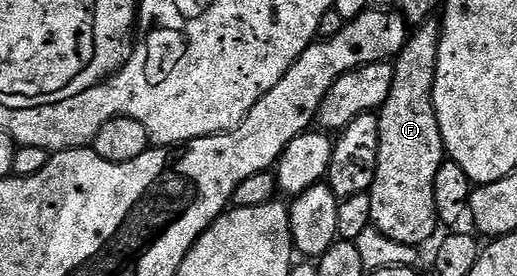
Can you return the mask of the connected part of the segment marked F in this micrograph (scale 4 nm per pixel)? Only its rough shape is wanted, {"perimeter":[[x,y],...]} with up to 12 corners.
{"perimeter":[[440,23],[410,31],[379,107],[371,225],[422,247],[445,160]]}

